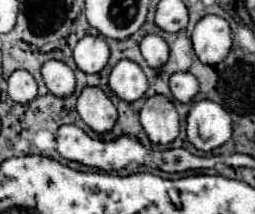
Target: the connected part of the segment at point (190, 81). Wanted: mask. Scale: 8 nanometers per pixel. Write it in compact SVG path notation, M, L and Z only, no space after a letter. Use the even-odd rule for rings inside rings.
M175 73L175 75L171 75L169 87L177 101L189 103L199 91L199 81L191 73Z

